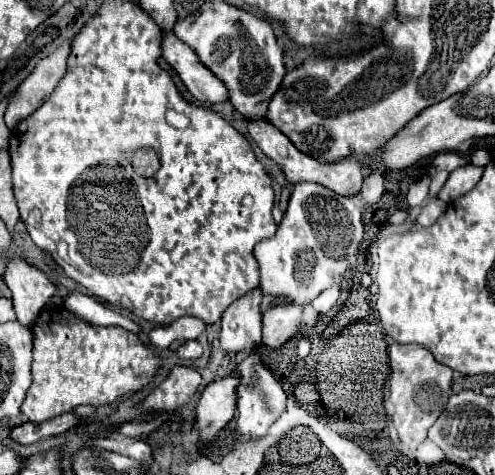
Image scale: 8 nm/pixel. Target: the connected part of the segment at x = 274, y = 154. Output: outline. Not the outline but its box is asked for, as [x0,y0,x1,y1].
[248,119,374,195]

